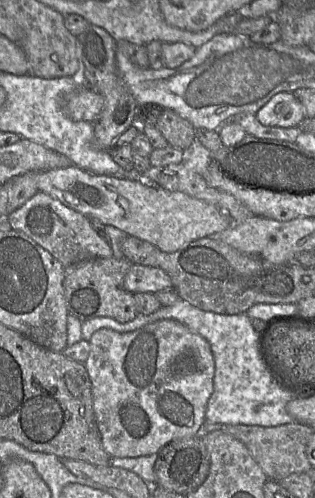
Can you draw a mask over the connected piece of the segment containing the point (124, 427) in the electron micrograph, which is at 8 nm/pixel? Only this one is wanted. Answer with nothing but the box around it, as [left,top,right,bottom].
[84,319,215,457]

